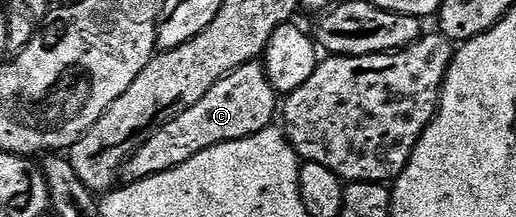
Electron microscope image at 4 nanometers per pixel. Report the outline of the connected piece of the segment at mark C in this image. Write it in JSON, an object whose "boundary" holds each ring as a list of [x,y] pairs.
{"boundary":[[[260,61],[243,64],[235,72],[219,80],[219,84],[215,84],[215,88],[211,88],[211,92],[207,92],[207,96],[203,96],[199,104],[187,108],[187,112],[175,116],[167,124],[163,124],[163,128],[156,130],[125,163],[124,181],[138,182],[159,176],[171,168],[179,168],[179,164],[187,164],[191,156],[199,156],[199,152],[207,152],[207,148],[255,136],[255,132],[270,129],[278,114],[279,95],[273,89],[271,80],[267,80],[264,65]]]}

